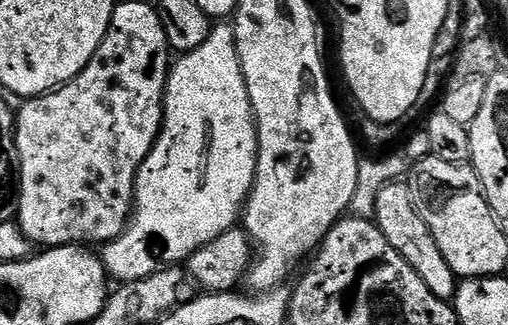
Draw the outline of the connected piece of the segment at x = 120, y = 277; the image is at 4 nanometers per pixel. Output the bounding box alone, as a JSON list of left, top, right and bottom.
[100,23,258,283]

